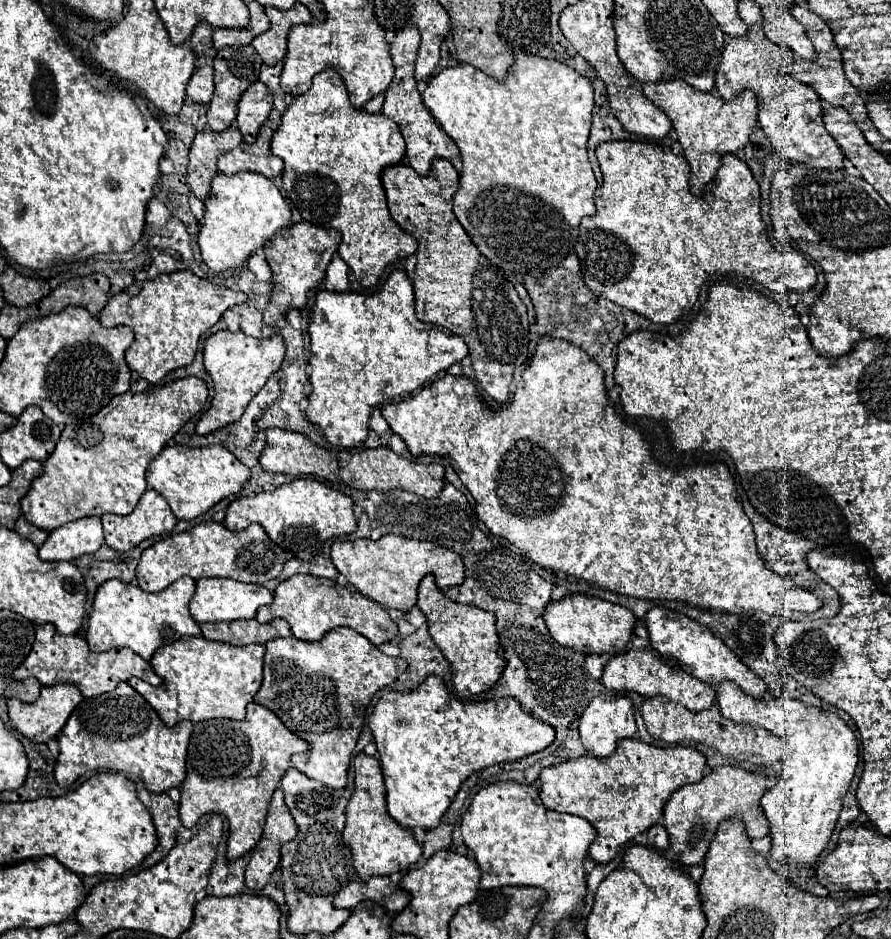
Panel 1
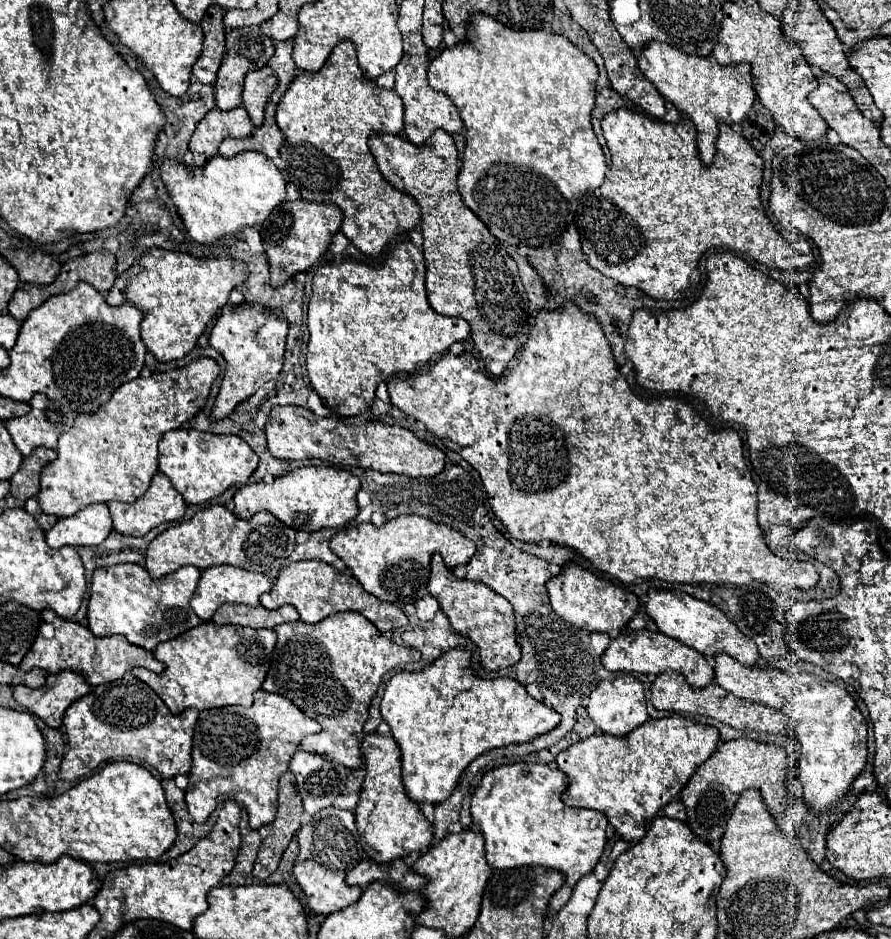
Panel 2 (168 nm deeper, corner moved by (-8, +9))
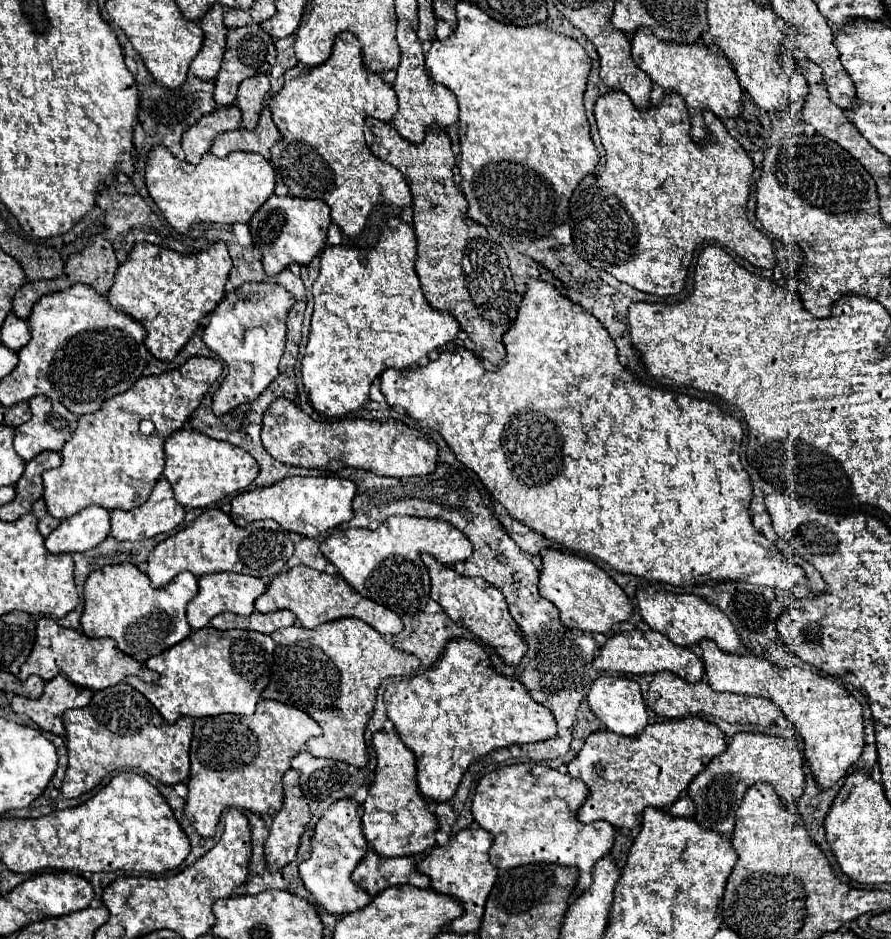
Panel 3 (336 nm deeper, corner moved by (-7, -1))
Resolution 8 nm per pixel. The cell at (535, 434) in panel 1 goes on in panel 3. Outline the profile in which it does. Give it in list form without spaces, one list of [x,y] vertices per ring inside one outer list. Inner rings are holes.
[[[534,277],[526,281],[526,291],[518,305],[518,315],[510,325],[510,329],[504,333],[504,345],[506,345],[506,361],[500,367],[486,367],[482,361],[478,361],[474,351],[460,347],[460,349],[442,351],[436,359],[428,361],[418,369],[408,369],[408,371],[386,369],[380,375],[380,389],[386,395],[388,405],[400,405],[408,415],[426,423],[430,429],[438,431],[444,437],[444,441],[450,445],[458,461],[462,461],[480,477],[480,481],[488,487],[494,499],[500,501],[514,519],[522,521],[542,537],[564,545],[568,551],[586,557],[598,557],[620,573],[632,573],[648,581],[658,581],[658,583],[668,583],[678,587],[692,587],[692,585],[702,585],[706,581],[726,581],[726,579],[746,581],[746,583],[764,585],[772,589],[790,589],[794,585],[806,583],[806,575],[802,567],[790,563],[784,557],[784,553],[752,525],[750,511],[748,511],[752,501],[752,485],[748,473],[740,463],[740,441],[744,433],[736,415],[724,413],[722,409],[718,409],[718,405],[706,399],[694,399],[682,393],[654,389],[638,381],[618,361],[618,349],[612,337],[608,335],[608,331],[602,327],[602,323],[598,323],[598,319],[594,319],[580,305],[572,303],[568,297],[556,295],[556,287]]]

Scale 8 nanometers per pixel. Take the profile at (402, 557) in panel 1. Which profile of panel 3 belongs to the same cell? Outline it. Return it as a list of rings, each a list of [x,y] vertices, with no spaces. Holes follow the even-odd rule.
[[[394,515],[374,531],[352,527],[336,529],[322,541],[320,551],[360,595],[400,615],[414,617],[424,611],[430,587],[428,571],[420,555],[432,553],[439,563],[454,566],[470,557],[472,543],[448,521]]]

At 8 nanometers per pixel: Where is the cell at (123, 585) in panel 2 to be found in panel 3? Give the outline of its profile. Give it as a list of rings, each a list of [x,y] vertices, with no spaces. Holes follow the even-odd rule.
[[[106,565],[90,573],[84,583],[84,613],[80,625],[88,637],[112,637],[120,651],[144,663],[190,635],[186,605],[196,597],[196,591],[198,579],[192,573],[180,573],[166,587],[154,589],[148,575],[136,565]]]

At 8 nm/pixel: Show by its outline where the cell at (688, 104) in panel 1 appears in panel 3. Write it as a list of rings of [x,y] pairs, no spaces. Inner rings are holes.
[[[648,27],[636,29],[632,37],[632,57],[634,63],[666,93],[676,91],[682,95],[692,123],[692,137],[696,143],[706,139],[706,125],[702,111],[710,109],[718,117],[736,117],[742,109],[742,89],[736,79],[736,71],[730,67],[730,61],[722,57],[714,45],[700,43],[672,43],[662,41]]]

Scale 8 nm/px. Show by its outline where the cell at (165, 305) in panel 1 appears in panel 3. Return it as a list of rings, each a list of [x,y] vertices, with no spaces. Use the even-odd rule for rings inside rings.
[[[138,241],[126,257],[126,263],[116,269],[108,301],[116,311],[132,315],[146,327],[146,347],[156,359],[170,361],[198,329],[200,319],[214,311],[224,297],[230,267],[232,259],[224,241],[216,241],[204,251],[190,255]]]

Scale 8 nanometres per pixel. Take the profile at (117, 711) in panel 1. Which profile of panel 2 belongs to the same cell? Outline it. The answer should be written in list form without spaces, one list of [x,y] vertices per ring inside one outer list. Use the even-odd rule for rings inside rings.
[[[125,673],[125,677],[119,681],[93,687],[89,695],[77,699],[63,715],[67,753],[61,761],[59,777],[65,781],[79,781],[91,775],[99,765],[107,761],[137,761],[137,759],[155,767],[165,779],[171,779],[175,775],[187,775],[191,771],[191,739],[197,715],[199,715],[197,709],[187,709],[179,715],[173,715],[167,709],[167,705],[157,697],[157,693],[151,691],[143,681],[139,681],[131,673]]]

